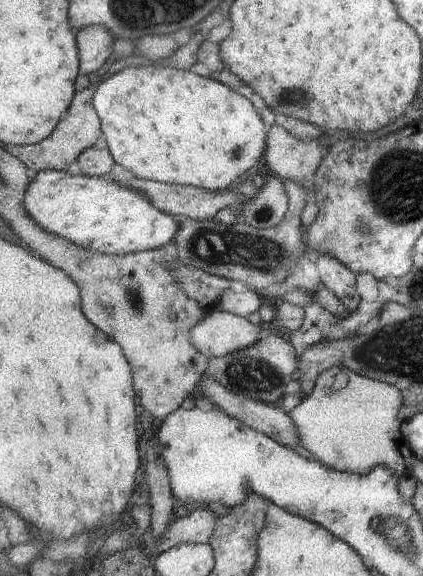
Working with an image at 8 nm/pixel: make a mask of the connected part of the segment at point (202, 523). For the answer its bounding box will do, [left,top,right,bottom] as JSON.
[147,506,218,558]

